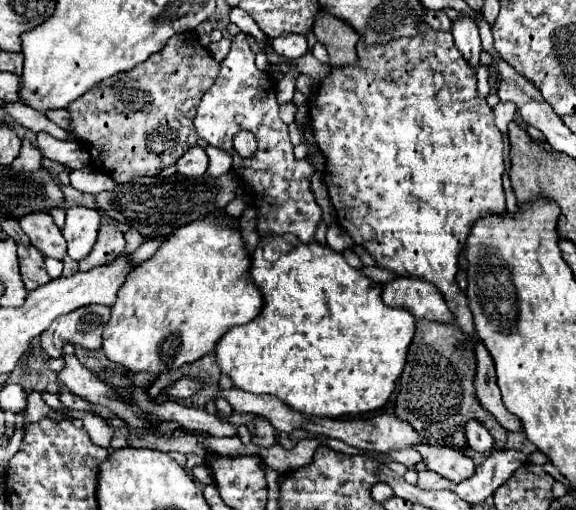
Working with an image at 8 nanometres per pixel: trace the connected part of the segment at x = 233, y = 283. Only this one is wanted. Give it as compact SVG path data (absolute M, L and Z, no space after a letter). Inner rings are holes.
M220 213L208 215L176 229L148 261L132 269L128 281L120 287L118 299L112 305L112 317L104 329L102 349L110 361L130 371L164 373L180 369L208 355L230 327L250 323L262 311L262 293L250 281L252 261L240 235L240 223L238 219L222 223L218 217Z

